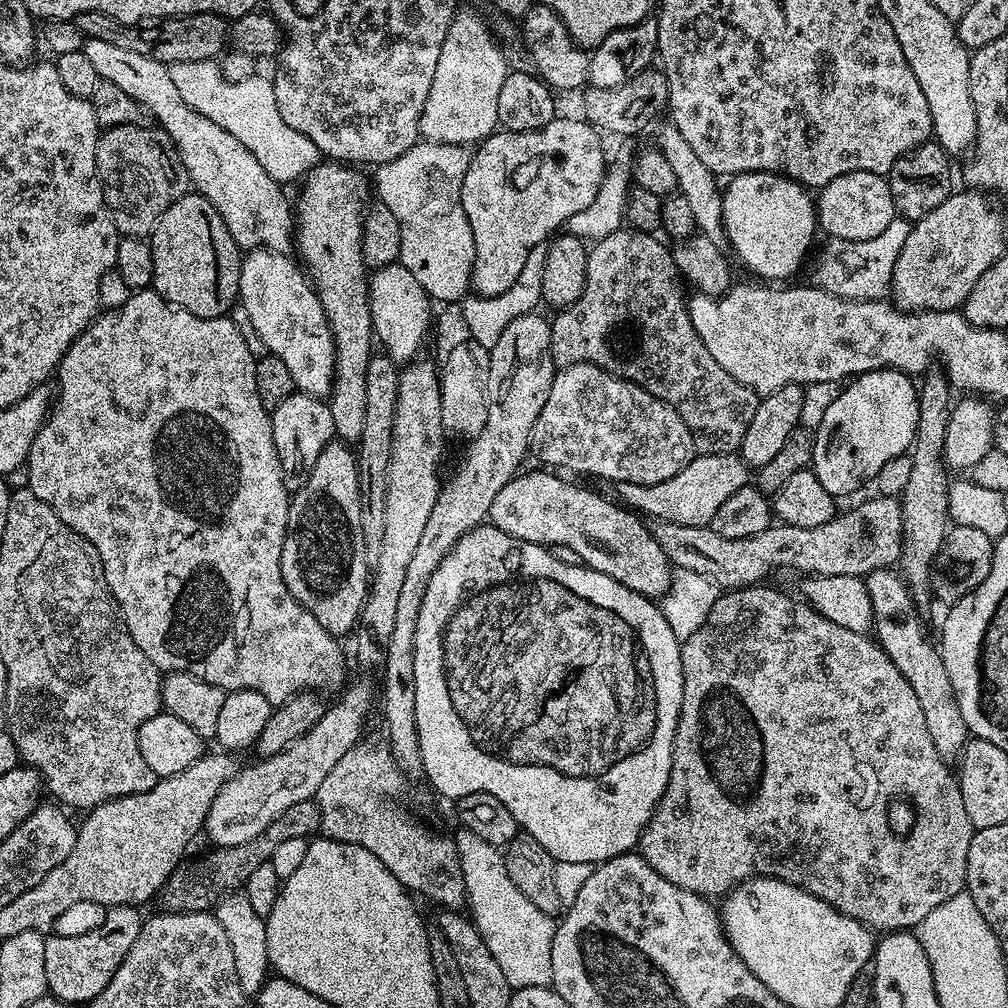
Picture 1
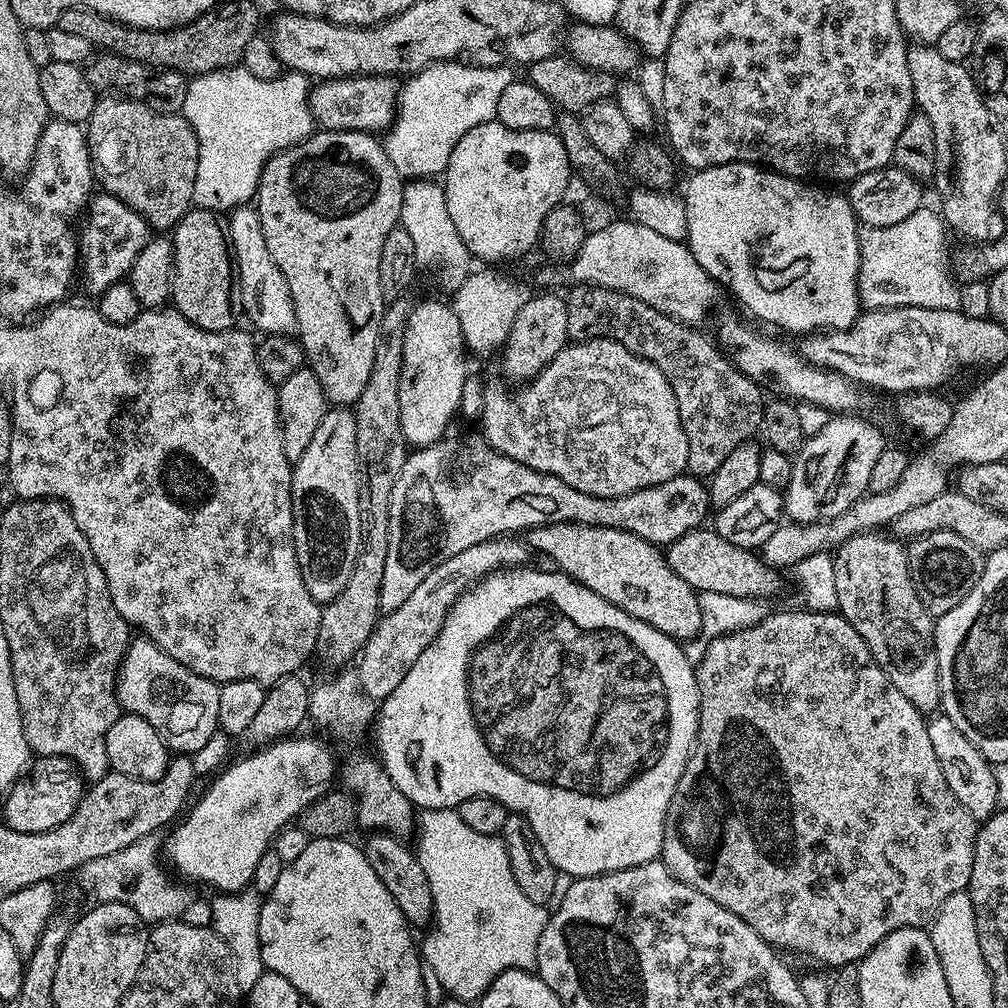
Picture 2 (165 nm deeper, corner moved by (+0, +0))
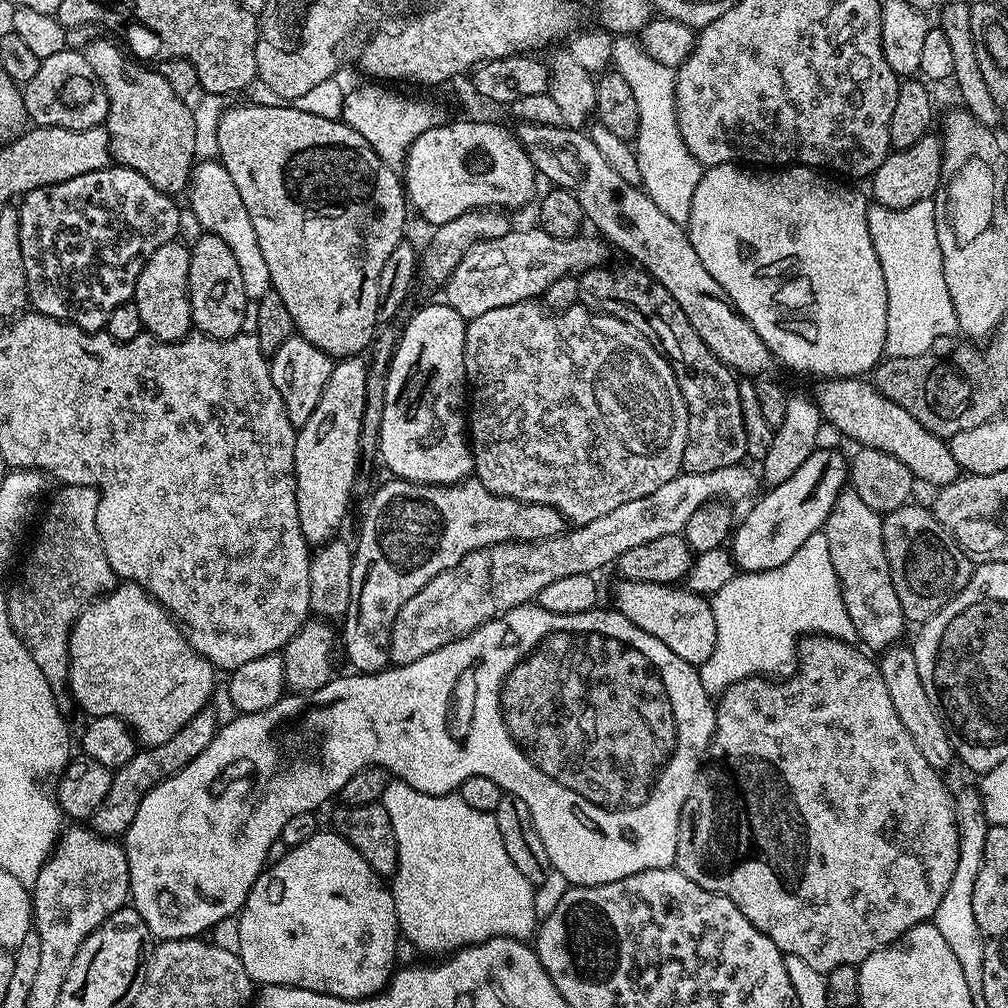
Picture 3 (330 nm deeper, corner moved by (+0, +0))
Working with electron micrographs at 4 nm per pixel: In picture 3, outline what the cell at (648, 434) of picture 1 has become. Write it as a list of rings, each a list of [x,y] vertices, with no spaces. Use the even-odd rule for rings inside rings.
[[[523,300],[514,306],[486,310],[478,318],[467,321],[464,329],[464,375],[470,393],[470,407],[466,412],[466,428],[470,433],[470,447],[474,476],[486,486],[488,492],[509,496],[522,504],[541,504],[558,510],[569,525],[579,526],[618,510],[622,502],[634,502],[658,486],[679,476],[684,467],[684,451],[688,441],[688,411],[678,390],[676,375],[668,357],[663,356],[638,330],[634,330],[617,316],[593,312],[584,306],[567,308],[561,312],[546,310],[543,303]]]

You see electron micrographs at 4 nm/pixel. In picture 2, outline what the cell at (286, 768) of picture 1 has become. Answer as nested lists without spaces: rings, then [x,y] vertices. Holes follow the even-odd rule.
[[[497,538],[478,542],[478,546],[470,546],[470,550],[462,550],[462,554],[454,554],[454,558],[446,558],[442,566],[438,566],[398,606],[398,610],[381,615],[376,622],[376,628],[370,634],[363,648],[358,653],[358,671],[360,684],[364,693],[373,702],[385,700],[406,678],[410,666],[418,662],[418,654],[436,640],[436,635],[442,630],[444,619],[454,606],[454,602],[470,585],[488,576],[491,572],[499,572],[502,568],[515,568],[529,563],[529,549],[520,538]]]

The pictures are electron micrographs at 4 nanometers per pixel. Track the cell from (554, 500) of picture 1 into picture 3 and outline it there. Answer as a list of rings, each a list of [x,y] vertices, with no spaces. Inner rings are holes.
[[[621,579],[616,588],[615,611],[620,612],[638,630],[646,630],[646,634],[654,634],[658,642],[670,646],[678,658],[694,665],[702,665],[706,658],[714,652],[716,645],[716,627],[712,605],[703,596],[688,591],[684,586],[671,584],[655,584],[654,582],[634,582]]]

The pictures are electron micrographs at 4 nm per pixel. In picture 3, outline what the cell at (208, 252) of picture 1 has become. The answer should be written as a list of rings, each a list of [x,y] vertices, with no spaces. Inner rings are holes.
[[[204,232],[190,244],[190,278],[188,279],[188,297],[190,298],[190,314],[192,327],[199,335],[209,336],[215,340],[229,340],[245,331],[244,319],[250,316],[250,301],[246,294],[246,286],[242,286],[242,270],[238,270],[238,261],[222,238],[212,232]]]

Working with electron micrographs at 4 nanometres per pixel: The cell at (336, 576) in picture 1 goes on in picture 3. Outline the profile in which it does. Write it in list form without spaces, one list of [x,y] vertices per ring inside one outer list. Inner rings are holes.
[[[346,356],[337,359],[332,366],[330,382],[326,382],[326,390],[322,390],[322,398],[318,398],[318,406],[314,406],[314,414],[296,433],[294,446],[294,474],[296,475],[296,497],[298,498],[298,522],[302,526],[302,534],[309,545],[327,544],[337,535],[340,523],[348,512],[348,503],[354,500],[354,489],[358,479],[356,471],[360,468],[360,431],[362,430],[362,414],[366,410],[366,378],[368,365],[360,356]]]

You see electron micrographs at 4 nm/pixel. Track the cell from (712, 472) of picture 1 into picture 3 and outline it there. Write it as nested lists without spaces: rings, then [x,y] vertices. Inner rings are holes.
[[[388,478],[380,489],[371,493],[360,524],[360,541],[355,541],[350,574],[350,606],[342,617],[344,624],[344,656],[357,673],[383,672],[389,667],[388,639],[398,610],[422,586],[438,574],[458,566],[466,554],[492,544],[548,540],[565,531],[566,521],[558,510],[541,504],[522,504],[509,496],[488,492],[475,478],[459,480],[457,484],[415,484],[409,480]]]

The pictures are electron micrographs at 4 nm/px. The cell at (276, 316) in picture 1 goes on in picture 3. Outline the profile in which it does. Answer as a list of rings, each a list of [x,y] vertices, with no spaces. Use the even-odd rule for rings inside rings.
[[[205,159],[193,167],[186,196],[192,199],[192,212],[196,215],[197,222],[201,224],[201,229],[204,232],[212,232],[218,238],[222,238],[226,246],[230,246],[234,259],[238,261],[238,270],[242,270],[242,286],[246,286],[249,301],[259,302],[267,292],[272,291],[270,270],[262,258],[262,249],[258,246],[258,234],[254,234],[250,214],[246,206],[242,206],[242,198],[234,186],[234,178],[230,178],[230,174],[226,174],[224,167],[215,159]]]

